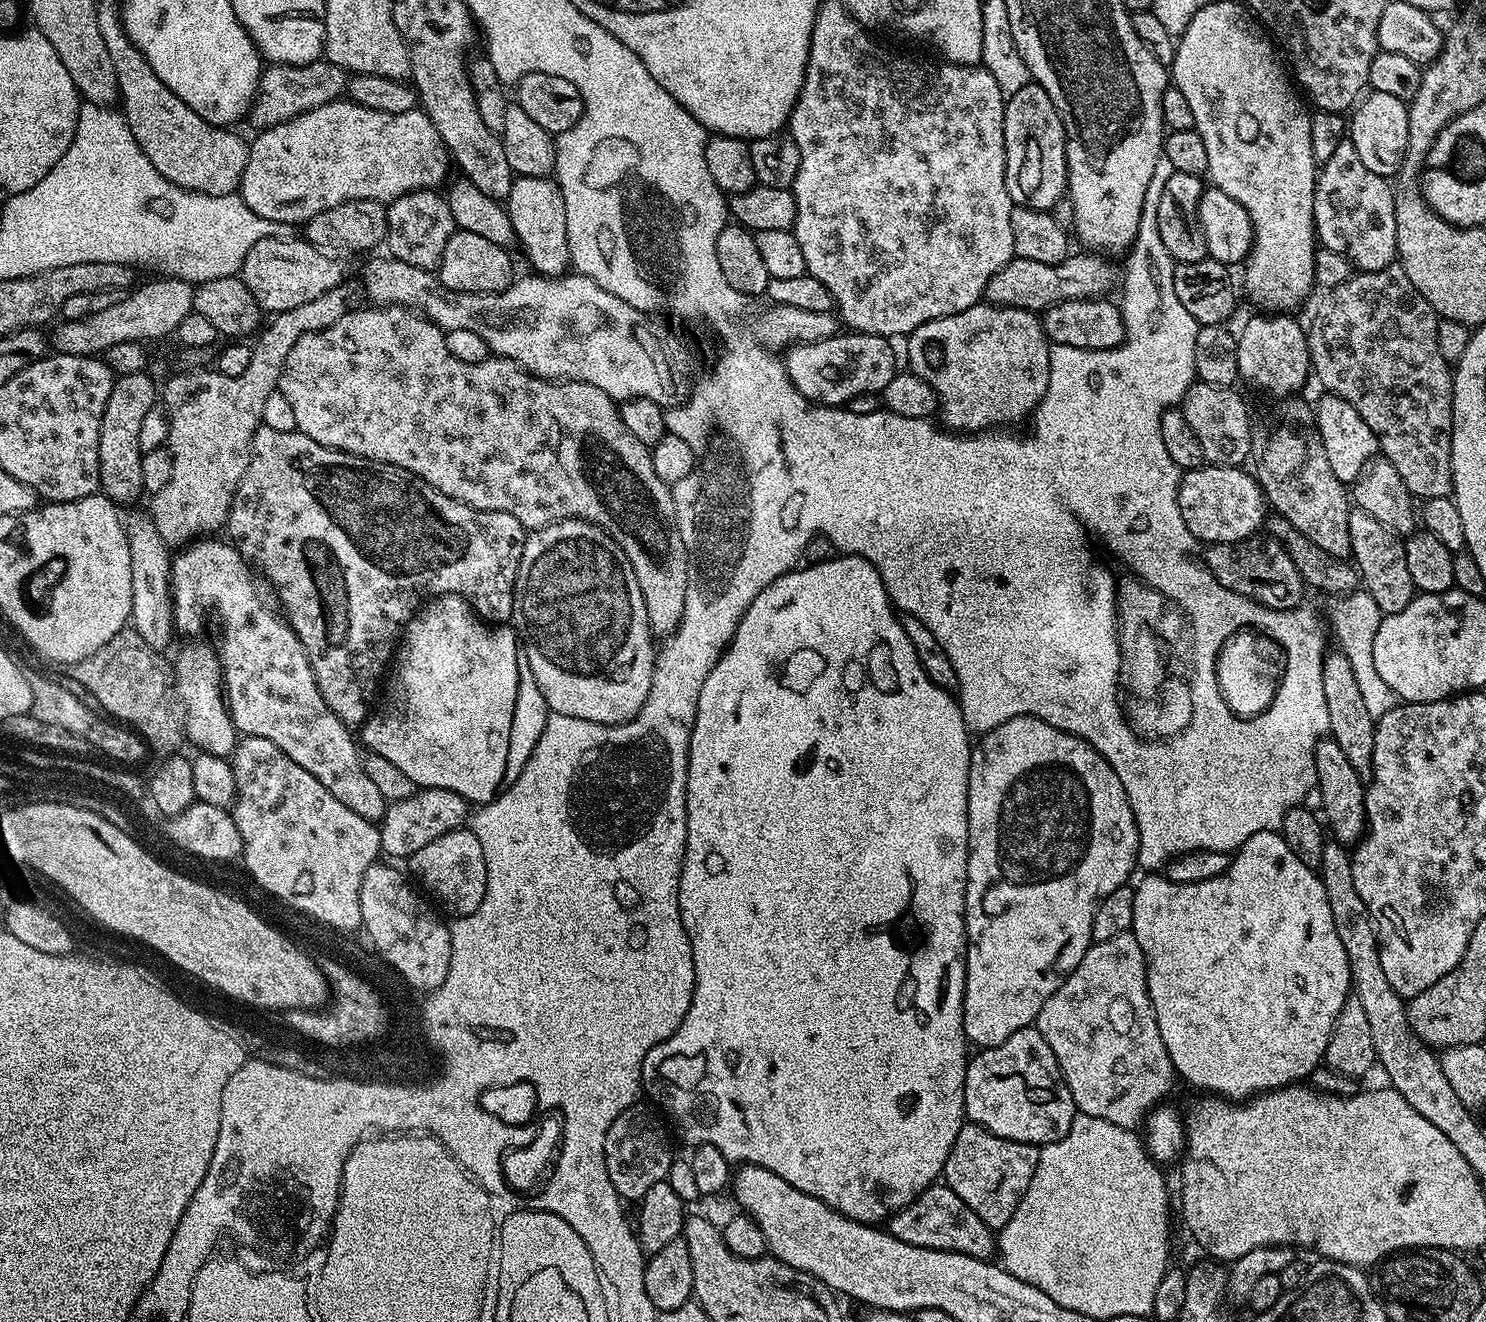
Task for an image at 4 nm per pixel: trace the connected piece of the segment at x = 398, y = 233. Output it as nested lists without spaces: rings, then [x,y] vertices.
[[[439,191],[407,192],[387,205],[388,235],[387,255],[394,260],[401,260],[410,266],[429,270],[439,269],[446,242],[456,231],[454,214],[450,214],[447,199]]]

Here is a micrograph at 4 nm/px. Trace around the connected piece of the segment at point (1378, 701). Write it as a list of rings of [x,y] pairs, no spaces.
[[[1357,590],[1350,596],[1343,597],[1340,604],[1332,612],[1332,624],[1336,627],[1336,636],[1340,639],[1339,647],[1350,660],[1350,666],[1354,668],[1354,674],[1358,678],[1358,690],[1362,690],[1362,698],[1366,698],[1366,710],[1370,710],[1373,718],[1386,714],[1391,708],[1396,707],[1398,698],[1382,682],[1378,670],[1374,670],[1374,634],[1378,634],[1378,626],[1382,619],[1382,613],[1378,602],[1370,598],[1370,594],[1363,590]]]

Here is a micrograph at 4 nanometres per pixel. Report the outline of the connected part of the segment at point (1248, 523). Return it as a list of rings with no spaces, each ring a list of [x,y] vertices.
[[[1205,463],[1199,468],[1187,469],[1180,477],[1180,509],[1182,510],[1182,518],[1186,518],[1186,526],[1190,526],[1190,534],[1194,534],[1197,541],[1203,542],[1205,545],[1209,544],[1237,544],[1243,540],[1251,540],[1257,535],[1256,531],[1263,529],[1266,524],[1266,501],[1264,498],[1264,491],[1260,488],[1260,483],[1256,480],[1255,475],[1251,471],[1243,472],[1243,467],[1237,466],[1235,468],[1222,468],[1219,464]]]

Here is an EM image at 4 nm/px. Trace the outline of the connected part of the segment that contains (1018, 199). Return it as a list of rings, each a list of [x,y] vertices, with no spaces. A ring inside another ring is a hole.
[[[1029,82],[1018,90],[1018,94],[1007,97],[1004,106],[1004,145],[1006,146],[1006,170],[1004,181],[1013,205],[1047,212],[1054,209],[1059,200],[1063,201],[1068,187],[1068,163],[1066,162],[1066,138],[1064,123],[1046,90],[1035,82]]]

